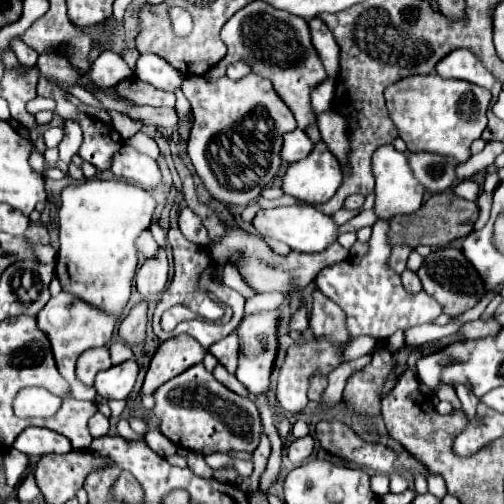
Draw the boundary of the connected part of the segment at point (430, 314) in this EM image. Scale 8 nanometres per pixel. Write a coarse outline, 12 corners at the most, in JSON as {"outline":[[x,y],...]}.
{"outline":[[389,222],[363,258],[315,284],[347,314],[351,338],[427,324],[441,306],[389,270]]}

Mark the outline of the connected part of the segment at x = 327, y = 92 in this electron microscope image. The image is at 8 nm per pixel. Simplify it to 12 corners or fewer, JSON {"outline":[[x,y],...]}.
{"outline":[[327,78],[313,90],[311,102],[317,114],[329,110],[335,80]]}

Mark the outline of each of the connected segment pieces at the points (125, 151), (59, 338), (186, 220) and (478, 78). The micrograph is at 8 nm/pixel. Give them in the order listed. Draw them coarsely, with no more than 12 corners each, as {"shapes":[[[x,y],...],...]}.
{"shapes":[[[127,144],[111,172],[141,188],[161,180],[157,162]],[[59,292],[37,314],[73,398],[95,400],[75,378],[85,350],[111,340],[117,318]],[[191,208],[179,214],[183,236],[197,246],[209,246],[211,240],[199,216]],[[453,50],[437,66],[443,78],[467,80],[493,94],[501,82],[471,50]]]}

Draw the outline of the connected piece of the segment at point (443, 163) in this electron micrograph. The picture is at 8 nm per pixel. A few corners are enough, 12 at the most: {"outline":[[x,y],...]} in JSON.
{"outline":[[407,154],[413,176],[427,192],[453,186],[455,158]]}

